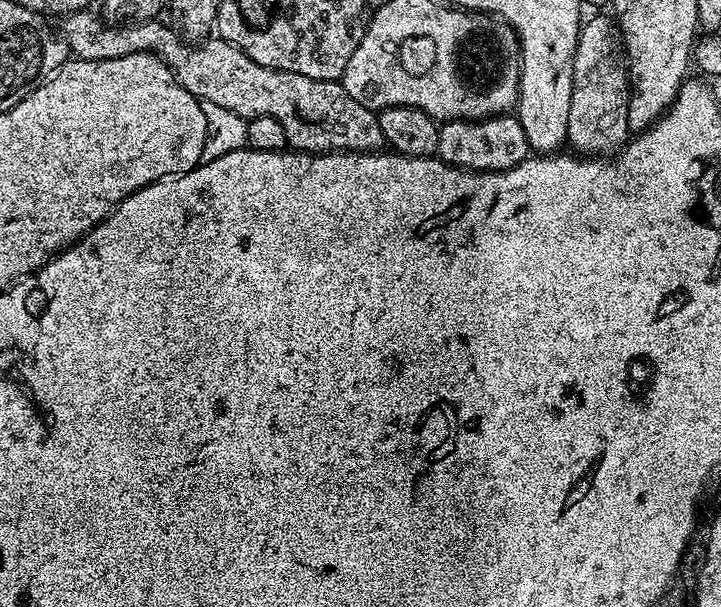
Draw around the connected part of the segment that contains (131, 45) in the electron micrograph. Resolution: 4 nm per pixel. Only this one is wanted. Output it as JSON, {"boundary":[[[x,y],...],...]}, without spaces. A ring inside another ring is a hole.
{"boundary":[[[85,10],[70,12],[63,17],[62,39],[75,59],[113,60],[126,54],[153,52],[166,62],[176,81],[190,95],[214,102],[225,110],[234,110],[234,114],[245,118],[278,118],[278,122],[282,122],[282,130],[286,130],[288,148],[298,152],[375,152],[385,147],[379,115],[362,106],[362,102],[354,102],[354,98],[346,94],[343,83],[315,80],[306,78],[306,74],[258,66],[258,62],[254,62],[254,58],[247,56],[241,48],[219,38],[185,42],[175,27],[167,28],[160,24],[159,19],[120,22],[108,26],[112,28],[103,28],[101,17],[97,16],[92,10]]]}

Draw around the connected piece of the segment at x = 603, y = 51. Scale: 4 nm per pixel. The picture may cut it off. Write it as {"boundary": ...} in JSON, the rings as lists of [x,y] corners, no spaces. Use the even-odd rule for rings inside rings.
{"boundary":[[[600,14],[581,25],[575,48],[574,78],[571,80],[567,143],[586,156],[608,156],[627,143],[630,136],[628,108],[630,78],[624,38],[611,15]]]}

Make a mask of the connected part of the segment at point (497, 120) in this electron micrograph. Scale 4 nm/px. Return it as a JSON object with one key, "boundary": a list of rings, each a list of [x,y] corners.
{"boundary":[[[515,115],[488,116],[484,120],[445,120],[440,124],[436,156],[448,164],[458,164],[473,172],[501,172],[527,160],[530,149],[526,130]]]}

